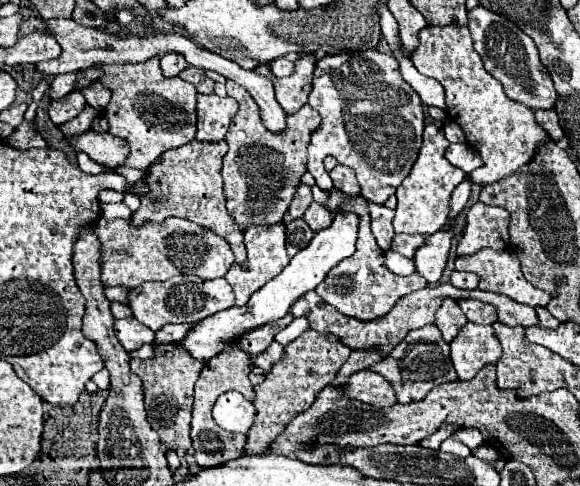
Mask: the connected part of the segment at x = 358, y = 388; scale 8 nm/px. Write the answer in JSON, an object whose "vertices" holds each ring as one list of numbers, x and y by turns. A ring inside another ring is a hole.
{"vertices":[[370,369,356,371,350,377,346,393,354,399,368,403,368,405,378,405,378,407,396,405,394,387,382,375,370,371]]}

